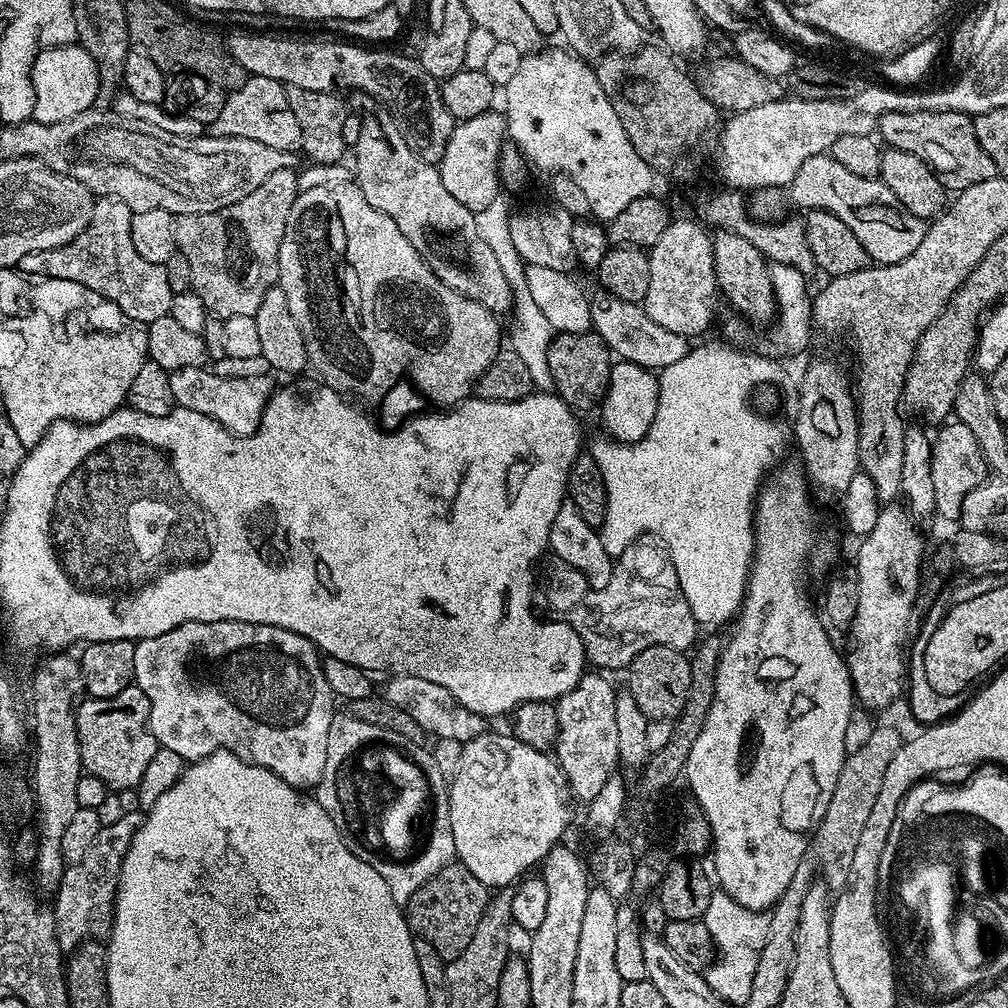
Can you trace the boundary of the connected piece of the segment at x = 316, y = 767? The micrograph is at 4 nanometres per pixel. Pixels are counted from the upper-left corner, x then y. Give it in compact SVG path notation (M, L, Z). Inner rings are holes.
M241 620L186 622L135 645L134 684L150 702L148 725L159 747L174 750L185 762L221 750L233 752L270 770L292 788L315 789L326 768L326 738L334 715L334 695L323 676L322 653L316 645L294 630ZM284 644L292 644L292 656ZM264 652L266 656L270 652L272 660L262 660Z

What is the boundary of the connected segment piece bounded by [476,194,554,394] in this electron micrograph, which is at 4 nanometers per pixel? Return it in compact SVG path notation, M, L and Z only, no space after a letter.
M499 194L486 210L476 214L478 232L481 234L483 241L490 246L490 249L494 250L494 255L498 258L502 272L512 288L514 307L510 312L510 318L512 318L511 351L516 352L518 358L522 358L522 362L526 362L526 367L530 370L533 389L548 394L553 391L548 351L550 350L554 329L550 326L550 322L546 322L542 310L538 310L538 305L534 302L534 298L530 298L530 290L526 286L526 278L524 277L526 263L519 256L518 251L515 250L510 240L511 215L510 209L508 210L507 198L509 199L507 195Z

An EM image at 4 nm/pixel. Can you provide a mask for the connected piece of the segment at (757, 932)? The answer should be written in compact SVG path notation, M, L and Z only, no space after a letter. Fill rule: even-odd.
M723 890L713 891L710 906L706 906L703 918L706 930L710 930L714 959L706 969L710 990L721 997L729 1006L743 1006L750 998L750 986L754 970L758 970L758 958L768 933L768 916L764 912L751 912L742 907L730 894Z

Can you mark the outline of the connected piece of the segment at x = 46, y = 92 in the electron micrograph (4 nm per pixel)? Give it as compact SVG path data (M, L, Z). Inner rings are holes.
M65 46L62 48L45 47L32 63L32 85L34 86L34 110L31 119L40 124L57 124L74 118L74 114L82 114L93 107L96 95L100 89L100 79L94 58L90 58L88 51L79 46Z

